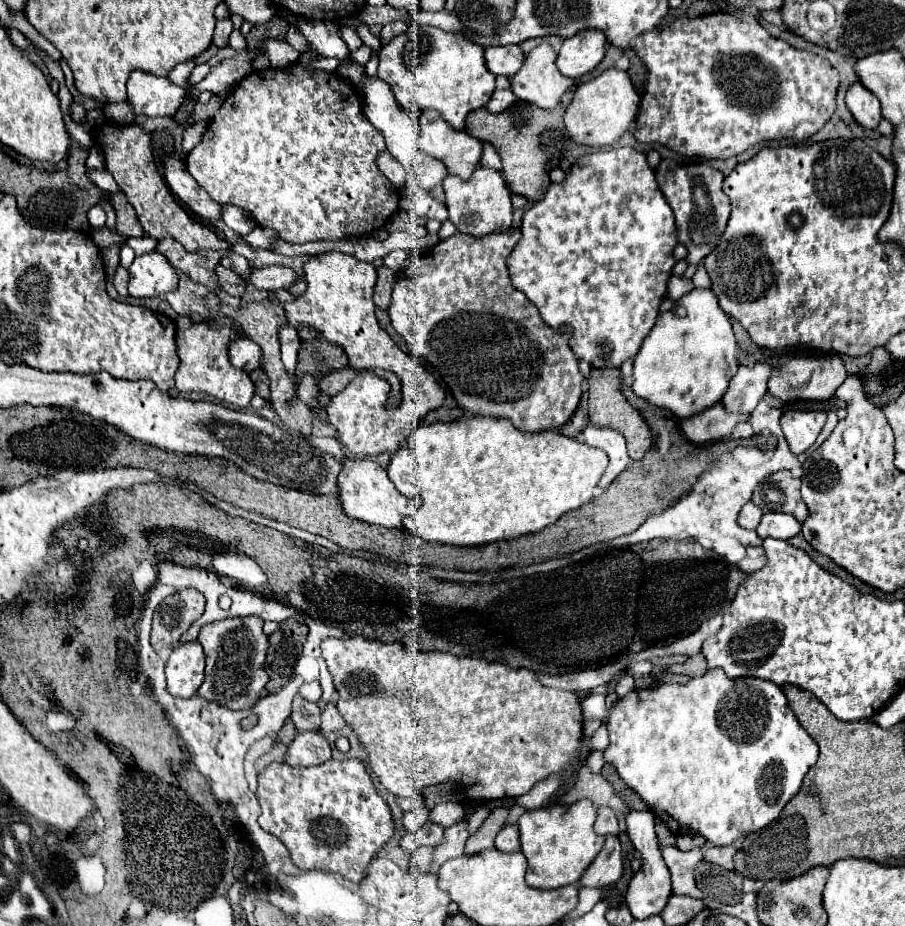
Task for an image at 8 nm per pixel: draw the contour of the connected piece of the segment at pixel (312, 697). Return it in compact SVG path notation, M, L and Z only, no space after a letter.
M315 679L315 681L309 681L309 683L305 683L305 685L301 685L301 689L299 689L299 693L305 697L305 699L309 699L309 701L319 701L321 699L321 687L319 687L319 681Z

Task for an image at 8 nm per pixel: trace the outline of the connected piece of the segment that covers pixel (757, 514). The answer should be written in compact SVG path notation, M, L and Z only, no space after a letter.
M749 501L739 513L739 525L745 527L745 529L757 529L757 525L761 521L761 515L763 515L763 511Z

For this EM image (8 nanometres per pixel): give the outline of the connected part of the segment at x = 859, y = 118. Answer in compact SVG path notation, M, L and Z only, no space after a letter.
M855 81L851 83L849 91L847 91L847 97L845 97L845 103L849 107L849 111L853 113L855 121L863 127L869 127L869 129L875 129L879 119L881 119L881 107L879 107L879 101L877 97L867 91L861 81Z

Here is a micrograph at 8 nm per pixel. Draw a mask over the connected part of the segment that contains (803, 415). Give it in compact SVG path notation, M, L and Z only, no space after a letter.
M785 411L781 415L781 429L789 449L799 455L807 451L825 425L827 413L823 411Z

